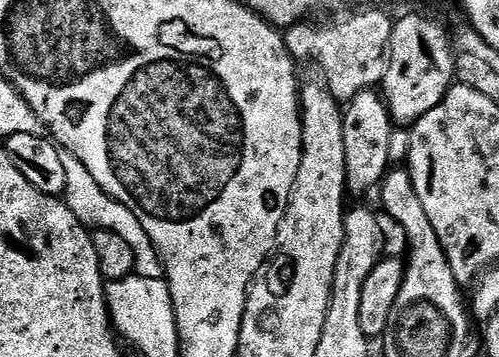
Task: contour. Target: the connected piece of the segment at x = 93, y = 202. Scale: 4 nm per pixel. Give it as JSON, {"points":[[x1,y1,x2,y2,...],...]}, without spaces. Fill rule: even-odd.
{"points":[[64,153,61,162,65,164,67,174,67,190,65,192,67,208,81,220,84,227,112,231,117,233,117,237,123,238,133,249,135,274,154,279,164,278,165,272,162,263,159,262,159,254,155,252,153,241,149,241,149,233,145,233,145,229,141,229,141,221,137,221,137,217,133,217,133,213,129,209,125,209,125,205,121,205,121,201,110,199,101,189,101,185,97,185,97,181,93,181,93,173,89,173,89,169,77,169,77,173,75,173,75,167,79,167,81,161,73,161,72,155]]}

